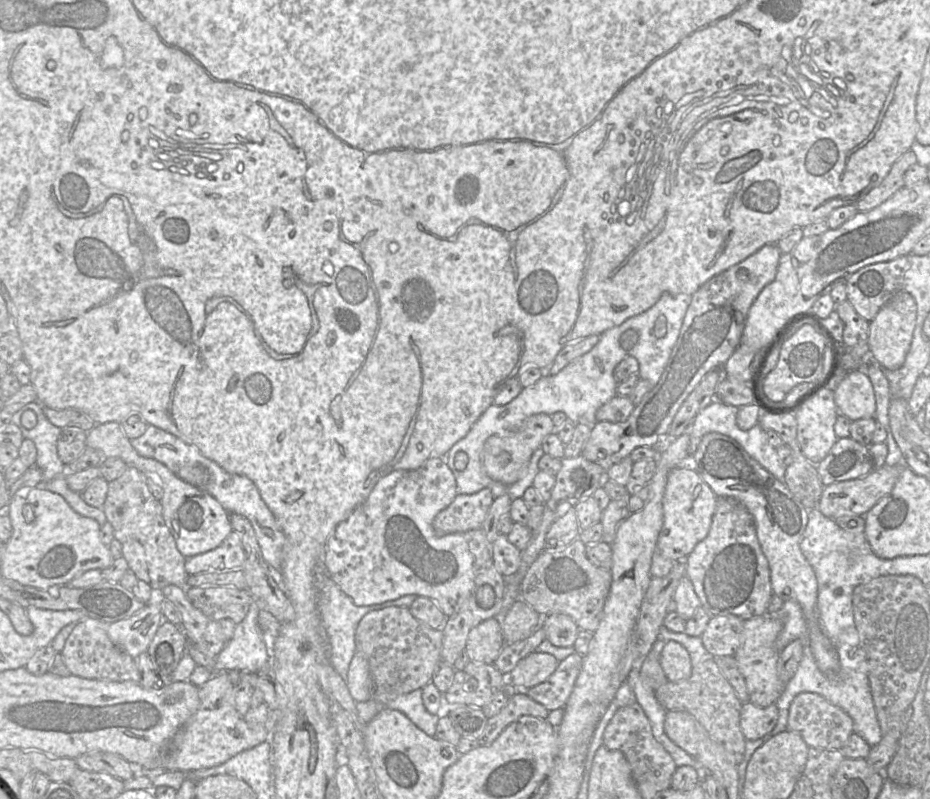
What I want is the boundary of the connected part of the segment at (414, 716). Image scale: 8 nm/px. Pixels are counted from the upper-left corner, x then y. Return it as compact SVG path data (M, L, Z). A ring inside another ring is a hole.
M422 688L401 695L388 702L385 708L403 712L418 728L433 737L439 716L431 714L424 706Z

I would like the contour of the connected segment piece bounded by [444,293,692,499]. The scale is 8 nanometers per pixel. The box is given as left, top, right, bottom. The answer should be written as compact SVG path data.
M685 293L663 294L648 310L604 331L599 342L589 352L570 362L558 373L543 376L535 384L524 387L508 404L493 404L487 408L467 435L457 441L444 457L455 476L458 494L474 494L484 488L490 488L494 498L503 494L509 494L512 499L522 498L540 471L538 461L545 452L538 448L530 459L525 476L512 485L504 485L492 480L483 467L482 452L485 441L490 436L516 432L530 416L539 413L551 415L563 412L575 424L592 426L597 422L596 413L600 407L617 396L618 383L613 372L615 367L628 357L638 360L640 378L653 386L656 385L677 342L691 299L692 296Z

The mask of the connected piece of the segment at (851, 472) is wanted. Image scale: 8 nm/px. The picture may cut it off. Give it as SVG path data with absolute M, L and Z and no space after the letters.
M850 437L839 438L816 468L825 487L864 477L875 469L869 446Z

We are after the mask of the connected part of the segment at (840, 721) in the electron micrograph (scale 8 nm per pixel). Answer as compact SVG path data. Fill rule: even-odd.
M803 692L792 701L787 730L798 733L811 748L841 750L854 732L852 718L841 708L816 693Z

